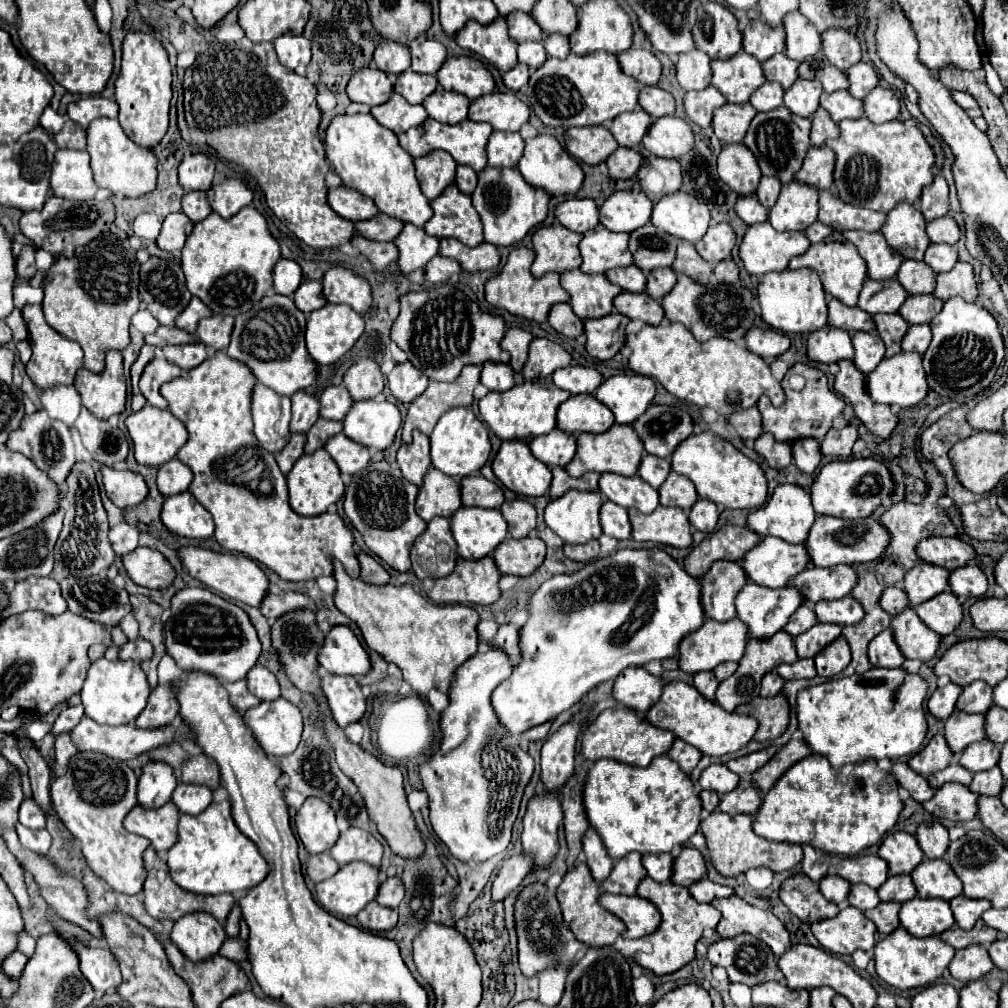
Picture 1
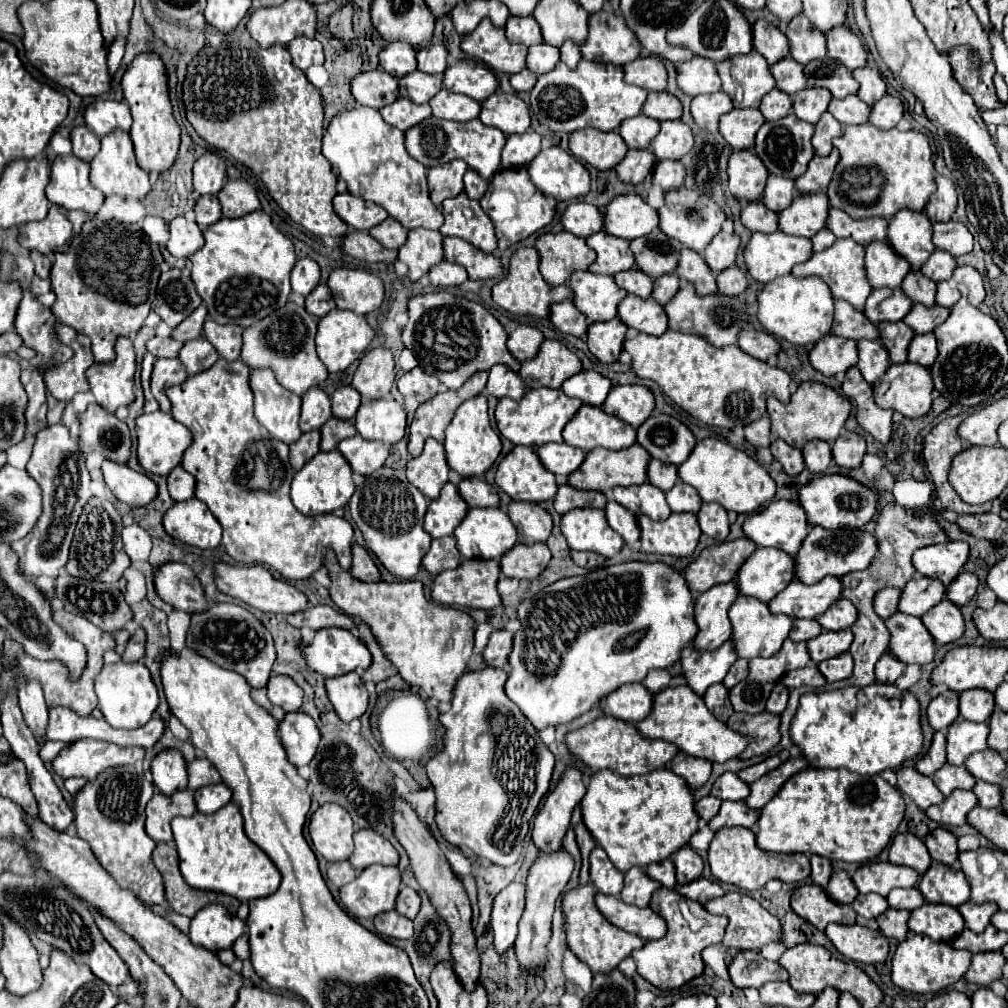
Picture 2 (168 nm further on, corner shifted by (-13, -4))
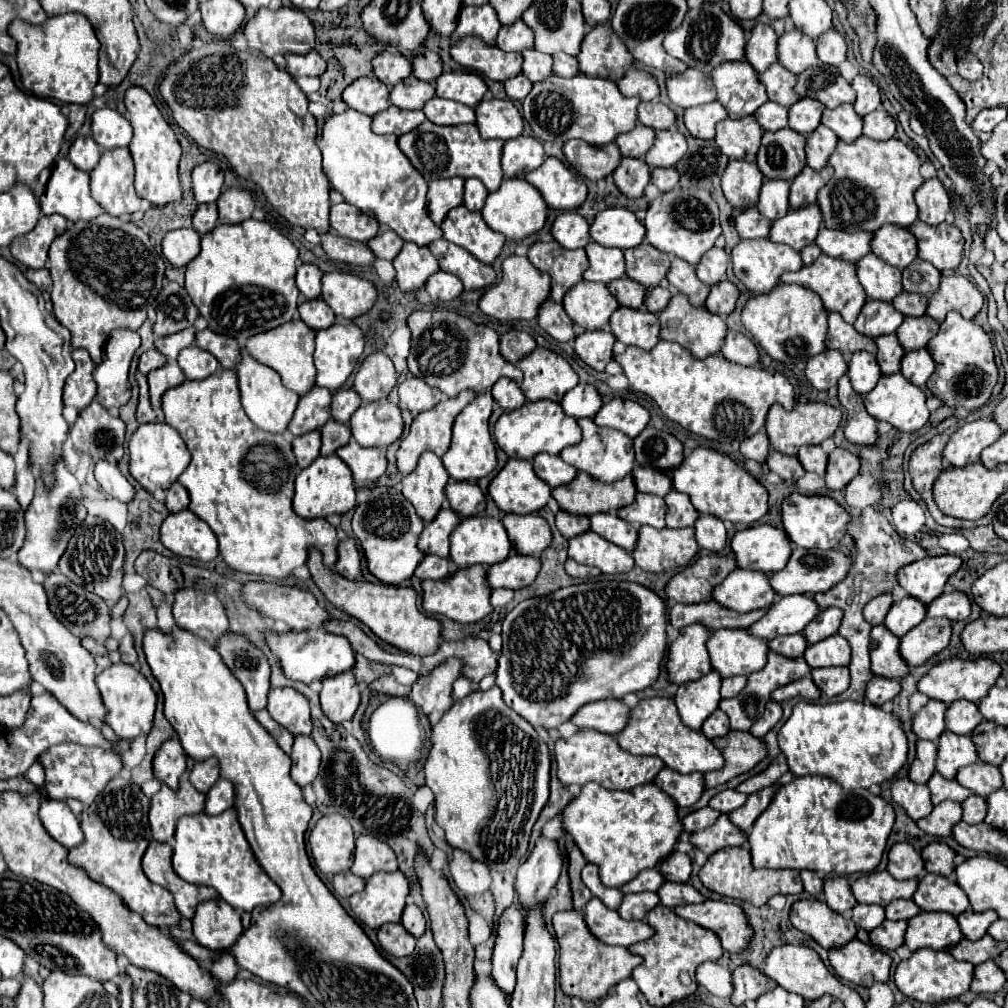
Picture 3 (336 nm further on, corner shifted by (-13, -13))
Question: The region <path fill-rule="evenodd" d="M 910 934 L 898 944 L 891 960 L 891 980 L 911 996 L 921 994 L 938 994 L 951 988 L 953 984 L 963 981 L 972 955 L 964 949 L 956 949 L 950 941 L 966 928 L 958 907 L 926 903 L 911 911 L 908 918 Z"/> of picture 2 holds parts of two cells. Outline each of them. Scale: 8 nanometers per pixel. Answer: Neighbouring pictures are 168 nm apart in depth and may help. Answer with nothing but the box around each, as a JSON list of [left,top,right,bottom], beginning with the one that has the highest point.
[[908,903,966,941],[891,933,972,996]]

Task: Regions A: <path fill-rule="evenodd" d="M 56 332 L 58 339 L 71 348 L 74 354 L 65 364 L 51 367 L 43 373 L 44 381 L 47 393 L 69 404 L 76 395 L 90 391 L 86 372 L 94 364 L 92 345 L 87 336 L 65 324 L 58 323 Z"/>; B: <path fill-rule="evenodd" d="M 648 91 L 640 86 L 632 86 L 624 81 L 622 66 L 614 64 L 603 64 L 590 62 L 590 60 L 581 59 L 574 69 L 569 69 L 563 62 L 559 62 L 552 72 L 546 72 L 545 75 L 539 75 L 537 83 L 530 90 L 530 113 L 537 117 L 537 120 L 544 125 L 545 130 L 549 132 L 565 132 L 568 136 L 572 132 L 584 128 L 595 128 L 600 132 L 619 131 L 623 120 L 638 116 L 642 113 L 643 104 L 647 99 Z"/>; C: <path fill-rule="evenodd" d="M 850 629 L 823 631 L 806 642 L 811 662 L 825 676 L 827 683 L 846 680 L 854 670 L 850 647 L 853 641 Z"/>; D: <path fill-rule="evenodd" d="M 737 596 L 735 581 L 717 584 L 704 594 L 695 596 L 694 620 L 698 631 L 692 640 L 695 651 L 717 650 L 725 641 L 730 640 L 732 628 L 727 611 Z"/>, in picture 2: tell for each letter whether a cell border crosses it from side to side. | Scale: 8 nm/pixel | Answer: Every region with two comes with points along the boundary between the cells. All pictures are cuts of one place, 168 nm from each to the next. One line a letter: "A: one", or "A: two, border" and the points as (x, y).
A: one
B: one
C: two, border (849, 651), (847, 650), (816, 663)
D: one

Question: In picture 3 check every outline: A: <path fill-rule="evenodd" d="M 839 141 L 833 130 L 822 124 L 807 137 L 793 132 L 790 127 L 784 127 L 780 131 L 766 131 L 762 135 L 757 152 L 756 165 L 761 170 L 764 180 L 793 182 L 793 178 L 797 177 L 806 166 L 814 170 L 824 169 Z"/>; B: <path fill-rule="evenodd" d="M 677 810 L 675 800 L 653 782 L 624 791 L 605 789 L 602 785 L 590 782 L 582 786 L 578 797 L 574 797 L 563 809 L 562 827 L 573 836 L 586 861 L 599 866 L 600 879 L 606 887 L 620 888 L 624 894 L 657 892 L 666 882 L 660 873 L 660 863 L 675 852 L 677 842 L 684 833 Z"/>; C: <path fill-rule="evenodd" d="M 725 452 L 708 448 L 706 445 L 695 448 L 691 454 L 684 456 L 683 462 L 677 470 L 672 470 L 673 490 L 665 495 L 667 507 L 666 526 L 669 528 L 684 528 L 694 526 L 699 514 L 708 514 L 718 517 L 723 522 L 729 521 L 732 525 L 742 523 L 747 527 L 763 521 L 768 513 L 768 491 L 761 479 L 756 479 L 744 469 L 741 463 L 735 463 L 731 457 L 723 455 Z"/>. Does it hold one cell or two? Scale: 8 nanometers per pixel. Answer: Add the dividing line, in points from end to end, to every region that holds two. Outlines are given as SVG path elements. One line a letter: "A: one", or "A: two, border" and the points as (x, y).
A: two, border (806, 137), (805, 158), (807, 165)
B: two, border (658, 867), (644, 869), (620, 888)
C: two, border (673, 488), (684, 492), (699, 513)

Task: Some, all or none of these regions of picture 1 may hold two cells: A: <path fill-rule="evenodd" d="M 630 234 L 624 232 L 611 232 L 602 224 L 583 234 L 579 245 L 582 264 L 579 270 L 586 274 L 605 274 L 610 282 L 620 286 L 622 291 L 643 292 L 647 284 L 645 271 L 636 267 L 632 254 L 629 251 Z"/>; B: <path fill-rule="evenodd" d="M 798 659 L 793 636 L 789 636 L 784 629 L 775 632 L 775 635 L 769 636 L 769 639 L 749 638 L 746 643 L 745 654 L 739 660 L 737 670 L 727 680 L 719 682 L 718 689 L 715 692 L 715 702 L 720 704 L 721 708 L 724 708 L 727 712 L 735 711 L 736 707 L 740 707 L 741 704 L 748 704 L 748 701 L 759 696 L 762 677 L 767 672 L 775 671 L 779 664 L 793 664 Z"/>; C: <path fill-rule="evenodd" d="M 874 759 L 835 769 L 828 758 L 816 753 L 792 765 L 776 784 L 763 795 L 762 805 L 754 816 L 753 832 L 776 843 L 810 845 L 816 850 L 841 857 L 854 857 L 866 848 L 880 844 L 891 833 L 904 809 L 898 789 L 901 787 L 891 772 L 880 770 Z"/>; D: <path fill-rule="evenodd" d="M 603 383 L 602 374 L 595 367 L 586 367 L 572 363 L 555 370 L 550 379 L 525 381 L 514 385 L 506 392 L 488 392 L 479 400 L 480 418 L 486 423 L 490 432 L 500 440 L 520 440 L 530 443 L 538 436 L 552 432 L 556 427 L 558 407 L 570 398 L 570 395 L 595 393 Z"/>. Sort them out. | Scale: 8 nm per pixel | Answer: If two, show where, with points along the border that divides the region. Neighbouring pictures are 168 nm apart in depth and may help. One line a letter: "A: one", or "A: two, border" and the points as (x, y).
A: two, border (633, 264), (608, 269), (604, 273)
B: one
C: one
D: two, border (548, 379), (560, 387), (571, 394)

